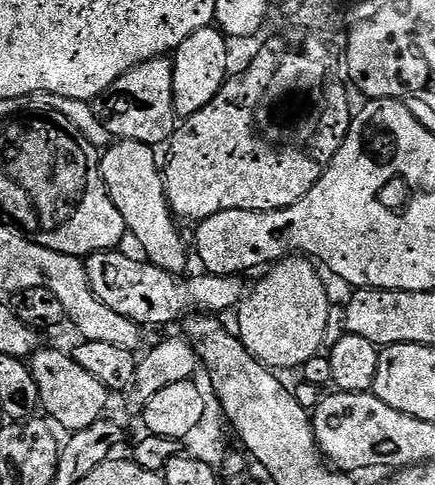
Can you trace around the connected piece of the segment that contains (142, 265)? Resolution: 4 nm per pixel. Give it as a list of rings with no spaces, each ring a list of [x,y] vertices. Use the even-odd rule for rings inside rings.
[[[120,252],[92,253],[84,261],[84,270],[88,286],[92,288],[92,294],[102,303],[106,303],[106,307],[110,307],[110,311],[130,319],[135,325],[141,327],[172,325],[175,321],[183,322],[189,315],[224,315],[220,313],[226,312],[227,309],[235,310],[246,296],[246,285],[244,289],[243,283],[240,282],[243,280],[239,276],[199,275],[200,277],[192,277],[189,281],[183,281],[185,279],[183,276],[162,271],[156,265],[152,265],[148,260],[141,259],[139,256],[136,256],[137,258],[127,257],[126,254]]]

